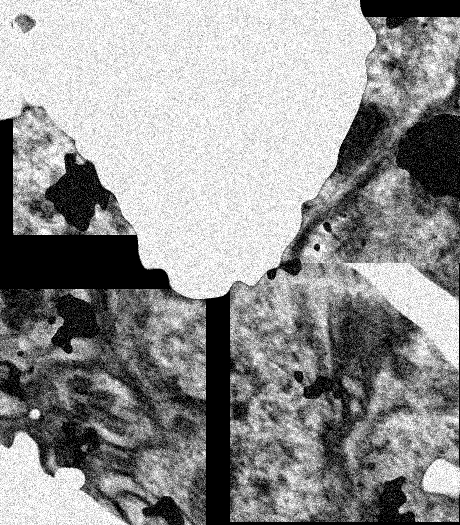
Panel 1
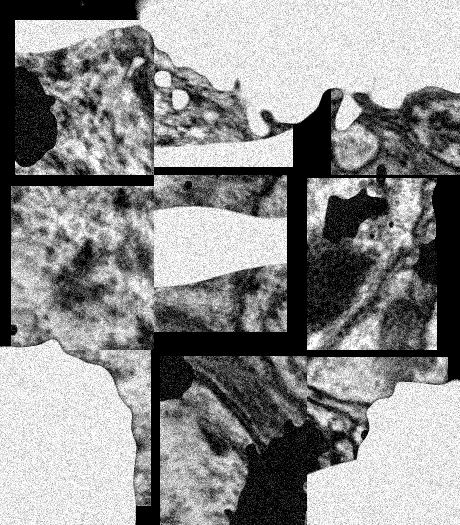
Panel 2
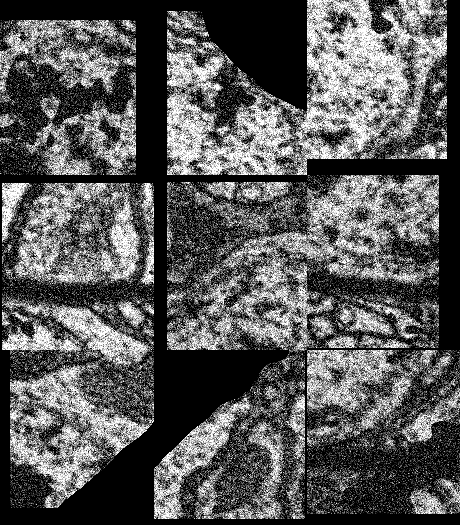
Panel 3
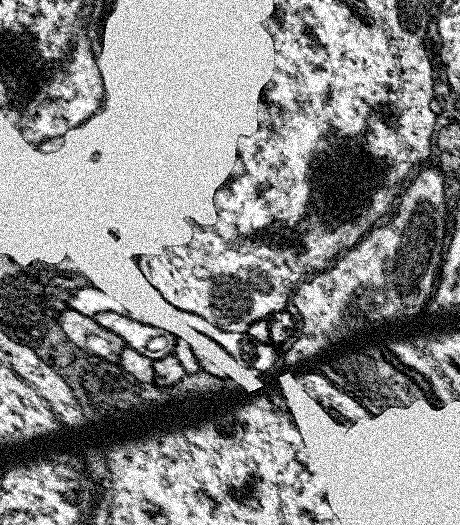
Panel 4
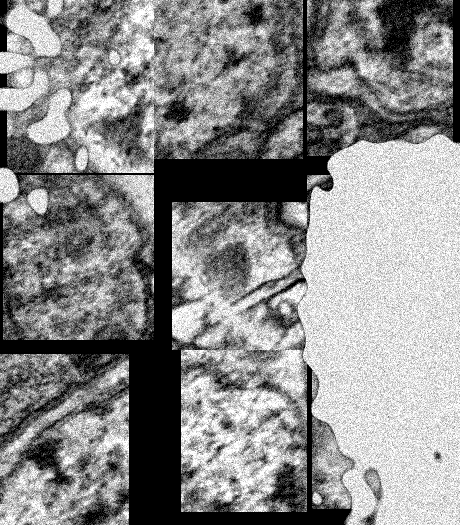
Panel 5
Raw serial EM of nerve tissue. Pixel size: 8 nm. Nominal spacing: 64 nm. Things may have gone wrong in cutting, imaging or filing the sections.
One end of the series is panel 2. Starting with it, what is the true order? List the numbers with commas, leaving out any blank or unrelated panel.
2, 4, 3, 1, 5

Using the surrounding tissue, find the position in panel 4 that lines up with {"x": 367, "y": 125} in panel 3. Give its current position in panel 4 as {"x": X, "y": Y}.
{"x": 131, "y": 476}

